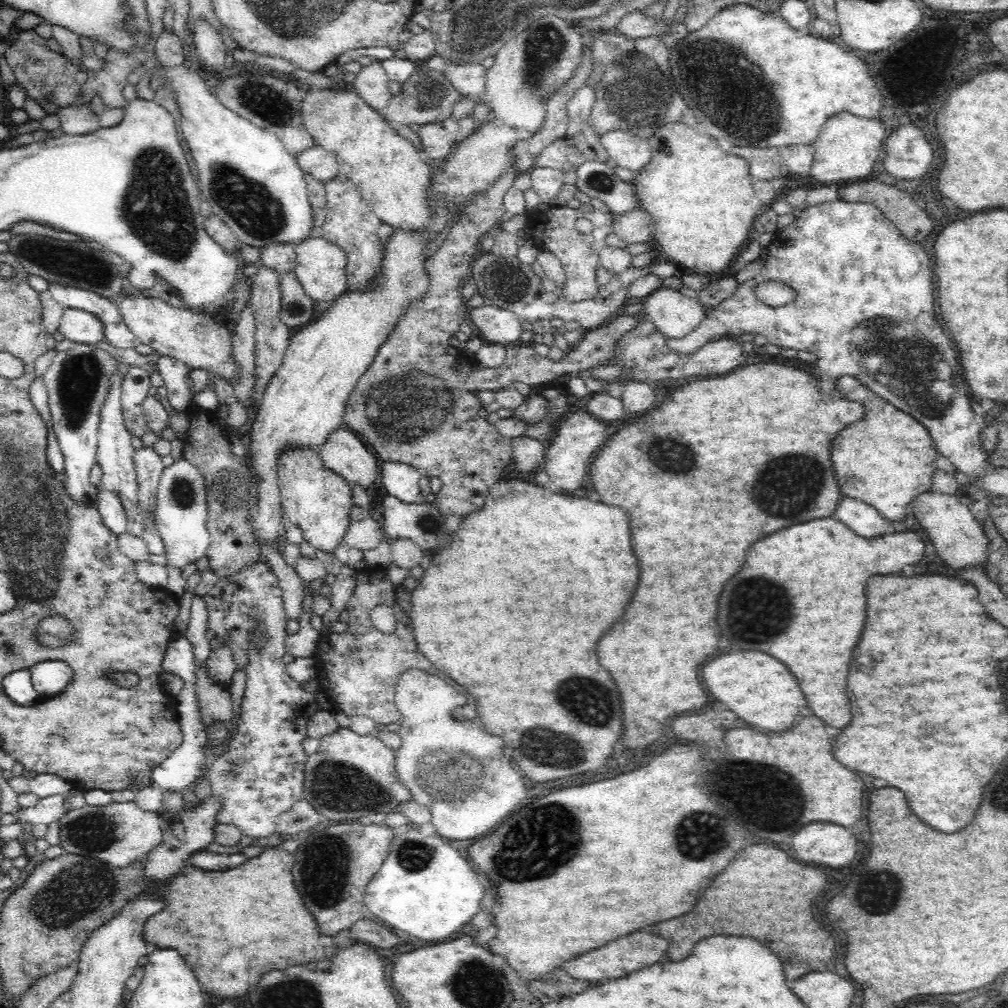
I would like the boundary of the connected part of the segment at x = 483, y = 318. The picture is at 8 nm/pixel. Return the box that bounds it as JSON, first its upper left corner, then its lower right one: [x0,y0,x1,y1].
[468,306,522,348]

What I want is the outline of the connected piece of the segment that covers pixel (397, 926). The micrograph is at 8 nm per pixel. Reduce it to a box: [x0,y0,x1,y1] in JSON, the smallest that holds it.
[364,830,484,942]

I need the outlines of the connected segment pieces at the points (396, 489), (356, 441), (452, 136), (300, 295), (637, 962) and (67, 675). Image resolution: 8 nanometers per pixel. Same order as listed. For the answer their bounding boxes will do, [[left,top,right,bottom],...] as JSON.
[[382,463,424,504],[319,424,378,492],[418,117,460,158],[278,272,314,327],[564,932,668,982],[29,660,74,698]]

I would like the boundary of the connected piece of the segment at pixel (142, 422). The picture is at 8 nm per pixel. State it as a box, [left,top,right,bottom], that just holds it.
[122,365,150,438]

